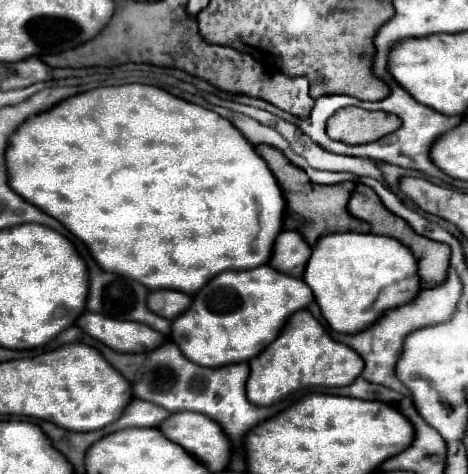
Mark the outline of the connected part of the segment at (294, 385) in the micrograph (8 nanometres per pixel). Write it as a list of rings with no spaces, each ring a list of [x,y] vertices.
[[[299,311],[287,319],[275,343],[267,345],[263,355],[257,355],[249,361],[249,369],[251,373],[247,379],[247,399],[265,407],[307,387],[351,385],[363,371],[363,359],[359,359],[351,347],[333,341],[309,311]]]

